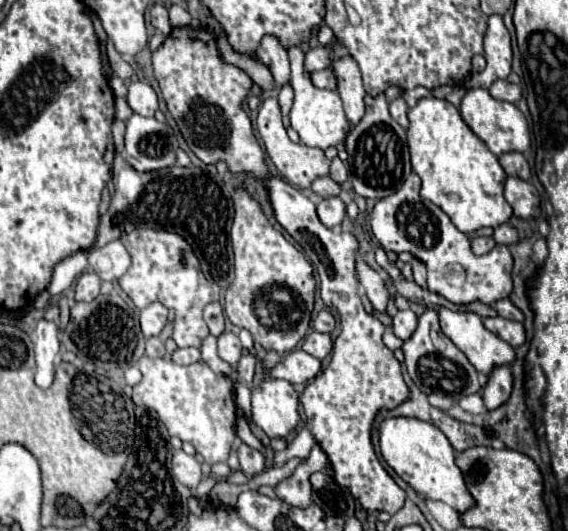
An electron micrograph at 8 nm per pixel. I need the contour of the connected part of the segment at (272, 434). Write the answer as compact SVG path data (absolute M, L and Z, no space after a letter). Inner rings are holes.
M257 372L251 384L251 416L253 422L269 436L269 438L285 438L299 424L299 396L287 380L275 380L267 376L267 372Z

